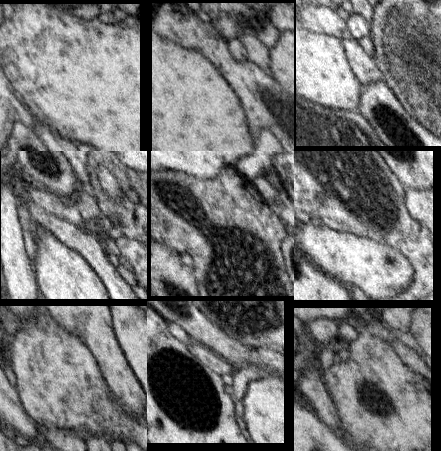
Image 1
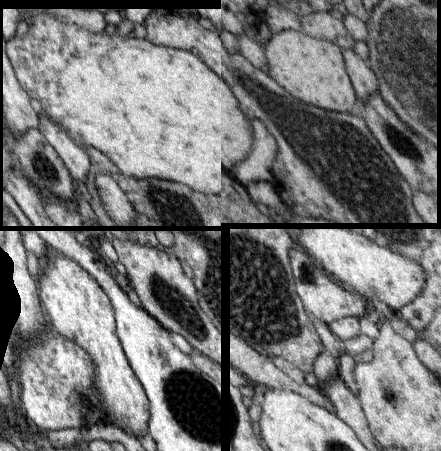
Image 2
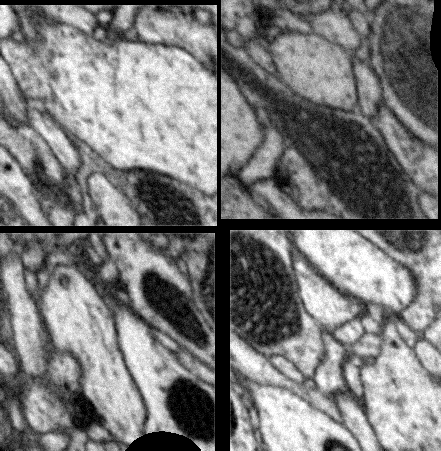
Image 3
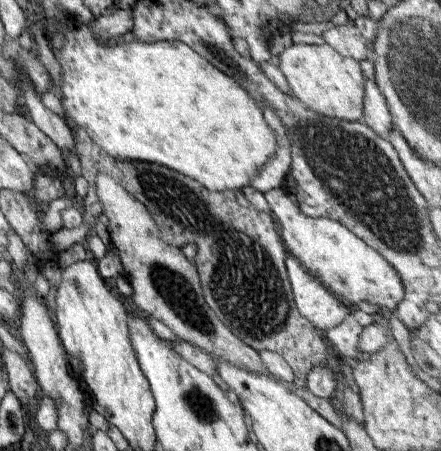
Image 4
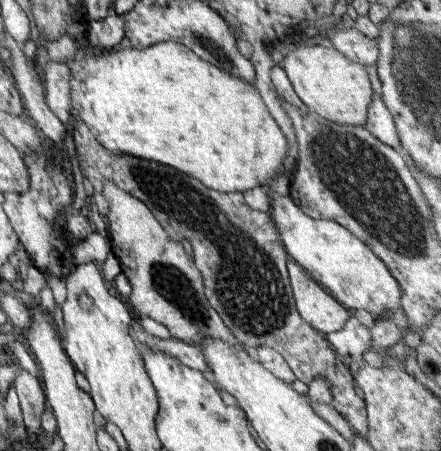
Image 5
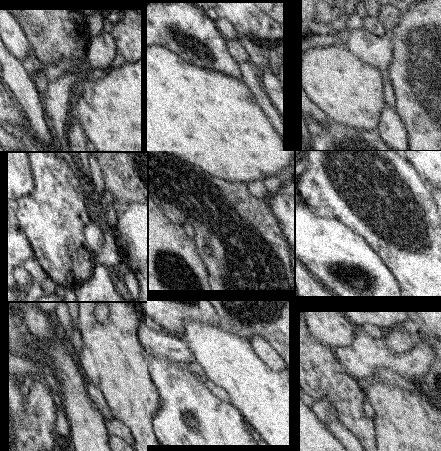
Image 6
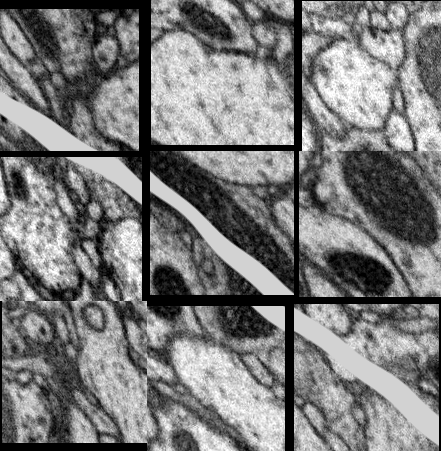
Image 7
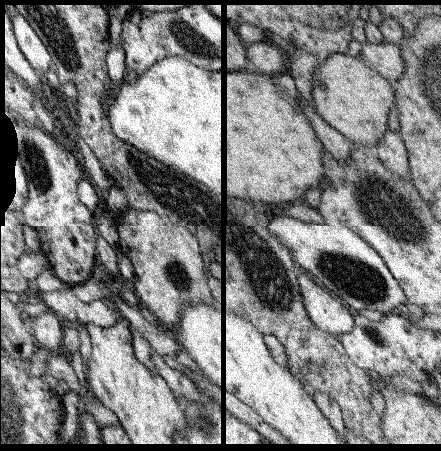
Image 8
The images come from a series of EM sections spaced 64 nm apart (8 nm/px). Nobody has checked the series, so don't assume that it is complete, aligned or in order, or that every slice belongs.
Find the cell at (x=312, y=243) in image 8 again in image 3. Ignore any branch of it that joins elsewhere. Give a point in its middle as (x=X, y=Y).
(x=361, y=270)

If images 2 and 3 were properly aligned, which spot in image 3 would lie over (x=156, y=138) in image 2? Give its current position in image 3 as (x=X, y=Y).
(x=149, y=135)

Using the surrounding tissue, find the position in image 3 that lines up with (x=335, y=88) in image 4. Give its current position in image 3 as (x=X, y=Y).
(x=331, y=81)

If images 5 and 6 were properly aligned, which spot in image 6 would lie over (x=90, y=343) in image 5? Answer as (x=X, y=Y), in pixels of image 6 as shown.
(x=99, y=345)

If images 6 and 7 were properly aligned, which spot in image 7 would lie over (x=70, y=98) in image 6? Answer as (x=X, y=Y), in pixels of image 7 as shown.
(x=72, y=91)

